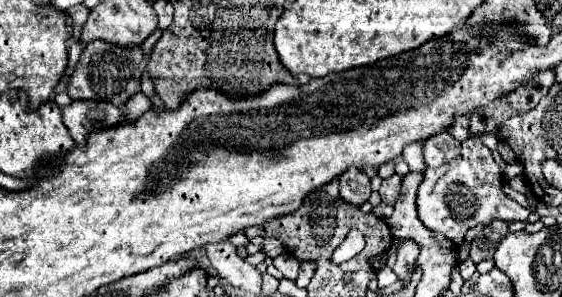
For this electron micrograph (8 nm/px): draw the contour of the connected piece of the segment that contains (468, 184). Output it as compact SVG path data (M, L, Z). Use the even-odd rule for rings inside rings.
M467 138L461 142L461 154L445 166L425 170L425 178L417 190L417 210L421 222L445 234L455 244L463 242L469 228L477 224L491 224L493 220L527 220L529 210L513 202L503 194L503 174L497 168L491 150L481 144L479 138Z

